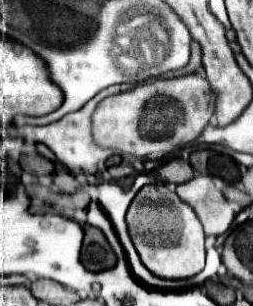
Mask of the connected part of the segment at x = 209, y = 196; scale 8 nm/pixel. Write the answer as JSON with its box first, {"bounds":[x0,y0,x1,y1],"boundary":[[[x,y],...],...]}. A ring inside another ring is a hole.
{"bounds":[176,175,236,237],"boundary":[[[196,175],[188,183],[178,185],[176,193],[196,211],[206,235],[218,237],[232,227],[236,211],[228,205],[226,197],[214,185],[210,175]]]}

